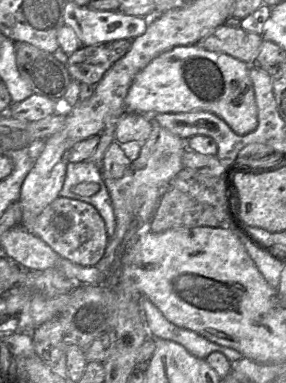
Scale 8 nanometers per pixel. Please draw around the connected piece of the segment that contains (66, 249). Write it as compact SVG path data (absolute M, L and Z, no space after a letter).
M58 196L45 207L31 224L25 224L24 227L45 241L61 257L81 266L95 266L103 257L109 241L105 221L94 206L80 200L62 196Z

